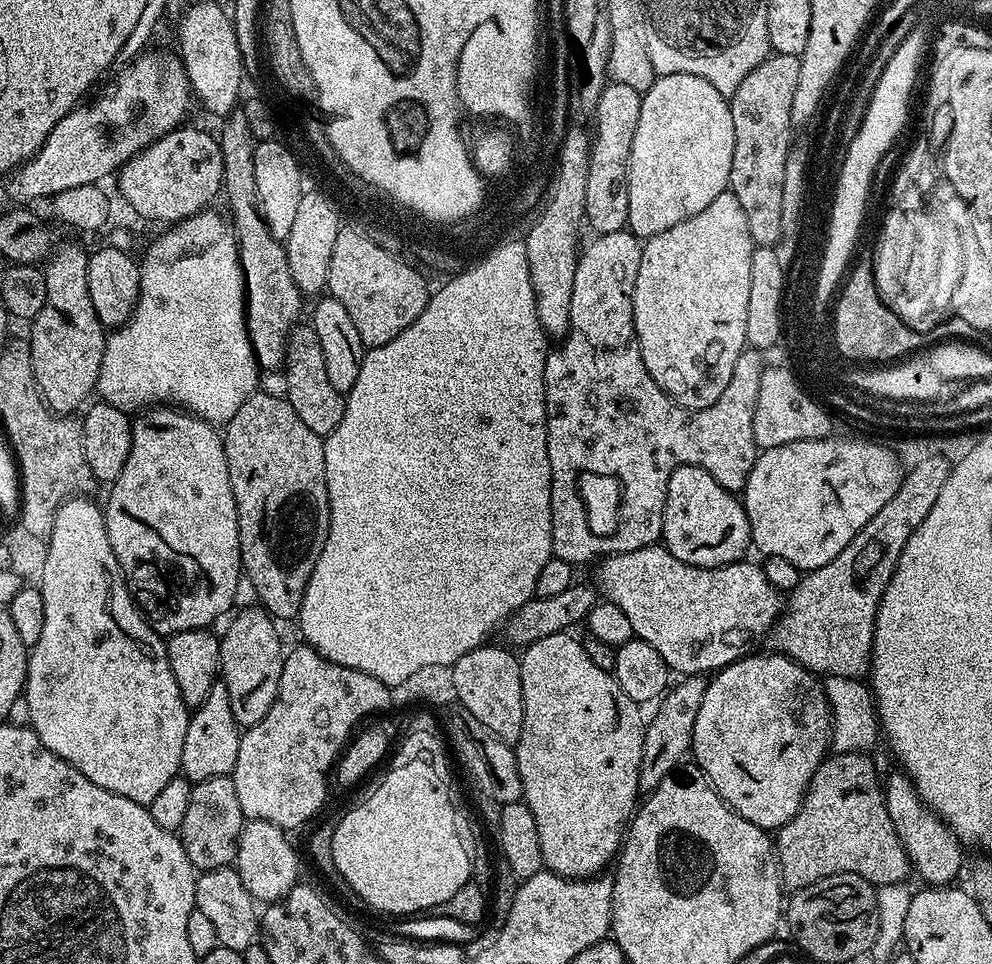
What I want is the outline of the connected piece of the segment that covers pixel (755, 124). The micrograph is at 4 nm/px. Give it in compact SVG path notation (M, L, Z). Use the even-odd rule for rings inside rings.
M770 54L761 64L754 66L742 86L730 97L734 118L734 162L730 166L728 188L738 198L753 245L771 248L781 241L782 182L785 177L786 158L794 143L794 125L790 106L794 103L794 90L798 87L799 56Z

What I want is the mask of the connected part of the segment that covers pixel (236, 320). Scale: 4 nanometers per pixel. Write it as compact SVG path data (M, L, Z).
M205 210L195 212L190 218L175 221L148 249L144 252L144 260L140 264L140 297L136 303L136 309L132 311L132 316L121 328L107 333L104 349L102 350L102 366L98 374L96 392L103 403L121 408L124 412L132 414L137 410L143 410L149 406L175 406L185 412L190 412L197 416L199 420L206 420L213 426L227 425L234 414L238 414L238 409L246 398L250 398L253 392L257 391L262 375L262 369L256 362L256 355L250 342L248 333L248 310L244 298L244 275L242 266L238 258L238 246L236 245L236 235L232 229L227 215Z

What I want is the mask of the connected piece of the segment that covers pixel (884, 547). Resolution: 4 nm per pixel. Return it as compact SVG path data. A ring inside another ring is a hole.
M924 456L912 469L903 473L900 489L858 534L826 566L805 572L798 586L787 593L780 617L766 637L771 651L780 652L821 677L841 676L858 680L869 675L872 667L872 643L878 606L882 594L898 566L898 558L910 542L910 534L922 526L922 518L934 510L953 461L944 456Z

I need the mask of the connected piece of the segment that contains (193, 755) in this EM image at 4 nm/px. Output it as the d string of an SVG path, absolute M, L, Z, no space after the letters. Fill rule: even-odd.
M217 682L206 694L206 702L197 706L188 717L186 742L182 742L182 762L180 770L189 780L205 780L219 776L231 776L238 762L238 746L242 729L230 710L230 694L226 694L223 682Z

